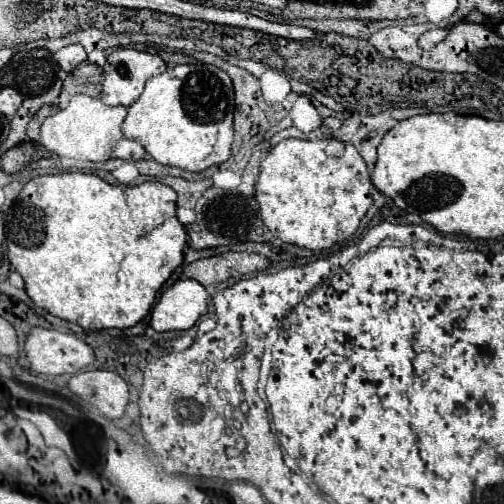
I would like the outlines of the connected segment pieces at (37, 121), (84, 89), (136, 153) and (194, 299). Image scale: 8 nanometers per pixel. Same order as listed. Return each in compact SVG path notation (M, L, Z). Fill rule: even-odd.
M43 106L35 116L33 116L33 120L29 122L29 126L27 126L27 136L31 138L31 140L39 140L39 128L41 128L41 122L49 116L49 114L53 114L53 106Z
M87 60L79 64L73 72L67 74L63 82L63 90L59 96L59 108L65 108L75 94L87 94L87 96L99 98L101 78L103 78L103 70L99 70L97 64L91 64Z
M119 140L115 146L113 146L113 156L115 158L121 158L121 160L127 160L127 162L137 162L137 160L143 160L147 158L147 152L141 144L137 144L135 140Z
M179 280L171 288L163 290L151 312L151 326L157 332L189 330L201 316L207 314L207 306L209 294L197 280Z

